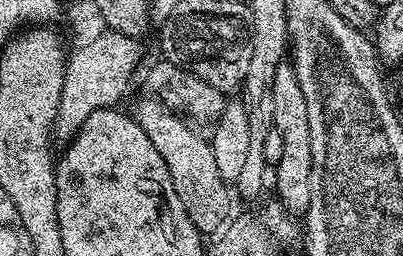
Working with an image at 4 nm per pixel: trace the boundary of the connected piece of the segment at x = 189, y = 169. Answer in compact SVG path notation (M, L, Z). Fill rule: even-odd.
M152 96L147 97L137 104L136 110L134 109L136 123L146 132L146 136L150 136L150 144L154 144L158 156L166 160L174 192L178 192L178 200L182 200L192 223L199 228L201 235L209 236L208 234L212 233L215 235L230 218L230 213L228 214L230 186L222 180L218 164L214 164L211 141L198 136L179 113L160 103L163 101Z

